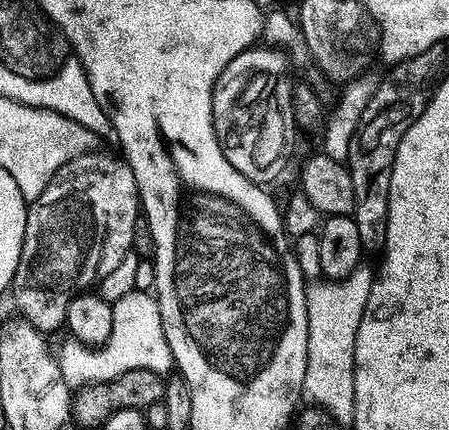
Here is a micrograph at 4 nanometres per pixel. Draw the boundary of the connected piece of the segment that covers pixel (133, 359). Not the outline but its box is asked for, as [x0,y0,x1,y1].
[57,289,174,388]

